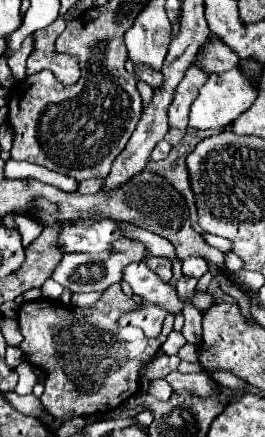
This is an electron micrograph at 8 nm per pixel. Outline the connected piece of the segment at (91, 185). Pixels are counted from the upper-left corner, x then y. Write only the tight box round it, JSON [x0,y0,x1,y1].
[78,178,102,194]

